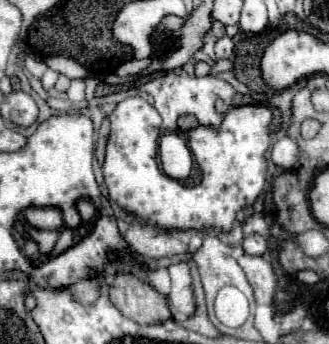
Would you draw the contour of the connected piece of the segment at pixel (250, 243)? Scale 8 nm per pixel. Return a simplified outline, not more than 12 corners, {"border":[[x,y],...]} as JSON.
{"border":[[261,234],[243,238],[243,250],[249,256],[261,256],[267,240]]}

